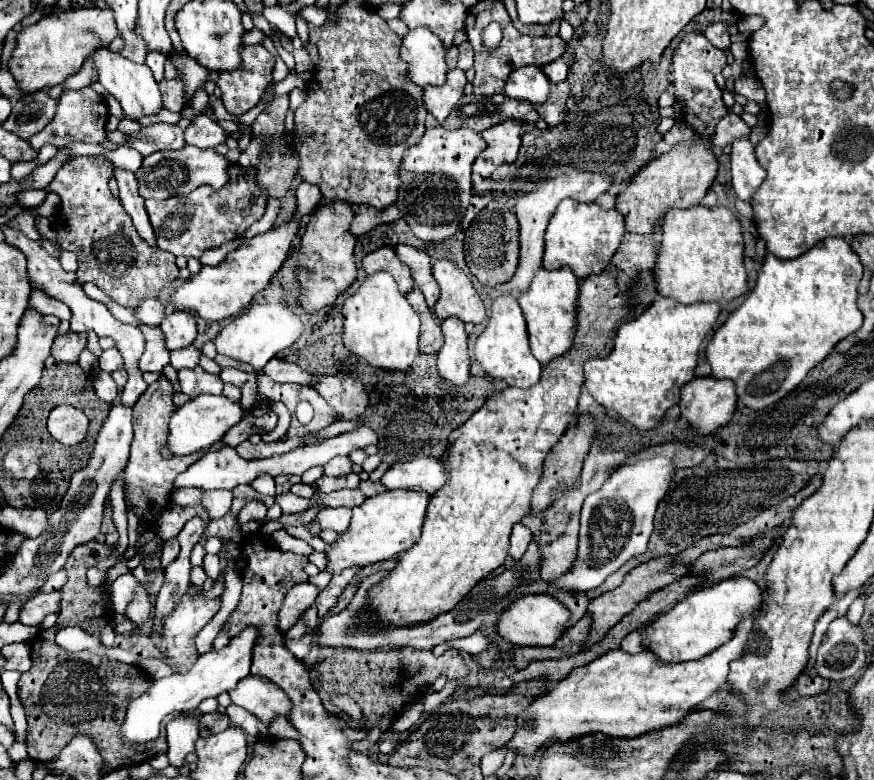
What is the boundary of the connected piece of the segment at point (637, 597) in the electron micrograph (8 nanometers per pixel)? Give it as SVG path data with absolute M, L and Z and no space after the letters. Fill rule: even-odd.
M672 557L652 559L652 561L648 561L648 563L644 563L644 565L636 567L636 569L632 569L632 571L626 575L624 583L622 583L618 589L608 591L608 593L602 593L600 597L592 599L592 601L590 601L590 607L588 607L588 611L592 611L592 615L594 615L592 639L588 639L588 643L584 645L584 649L590 647L590 645L594 645L596 641L600 641L600 639L608 633L608 629L612 629L612 627L614 627L624 615L628 615L640 601L648 599L654 591L658 591L658 589L670 585L672 581L680 579L684 573L688 573L688 567L684 567L684 565L680 565L680 563L672 563Z

